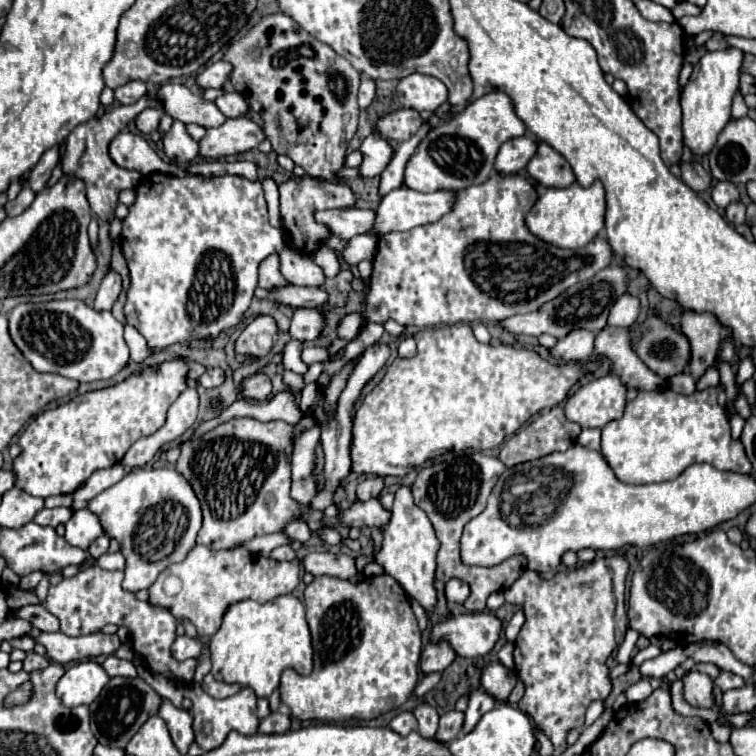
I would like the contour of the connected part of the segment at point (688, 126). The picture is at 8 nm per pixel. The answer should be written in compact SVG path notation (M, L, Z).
M738 48L728 50L714 50L706 52L700 62L694 66L694 72L688 80L688 86L682 92L680 104L682 104L682 132L684 132L684 144L694 154L708 154L722 132L722 126L730 120L730 106L732 96L738 90L738 76L742 68L744 52Z

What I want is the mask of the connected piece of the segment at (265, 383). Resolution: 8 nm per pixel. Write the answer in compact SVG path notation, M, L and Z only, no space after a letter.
M258 374L250 380L244 382L244 392L250 398L258 398L258 400L268 400L272 394L272 384L270 378L266 374Z

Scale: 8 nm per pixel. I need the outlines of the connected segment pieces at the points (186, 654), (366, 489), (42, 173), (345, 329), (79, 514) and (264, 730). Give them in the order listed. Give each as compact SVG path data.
M178 636L176 642L172 644L172 656L182 662L188 658L198 658L202 652L202 642L200 638L188 638L188 636Z
M372 476L372 478L366 478L364 482L358 484L358 500L370 500L370 498L378 498L378 494L382 492L384 488L384 478L382 476Z
M58 146L50 148L42 158L40 162L30 170L30 178L28 178L28 186L34 190L34 192L40 192L42 188L46 188L48 180L50 180L50 174L54 170L58 162Z
M348 314L338 326L338 336L352 340L360 332L360 328L362 328L362 316L360 314Z
M84 508L84 510L74 510L70 520L66 522L64 538L68 544L86 550L90 542L102 534L104 532L102 532L102 524L98 522L98 518L94 518L94 514L90 514L90 510Z
M280 712L268 714L266 718L260 720L260 726L258 726L260 734L282 734L288 730L290 730L290 716Z

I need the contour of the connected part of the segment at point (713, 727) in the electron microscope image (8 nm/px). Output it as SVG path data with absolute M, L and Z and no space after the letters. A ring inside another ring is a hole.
M714 722L710 724L709 727L711 734L716 741L720 743L728 742L728 738L730 738L728 734L731 734L732 731L729 726L719 724L718 722ZM724 734L726 734L726 736L724 736Z

